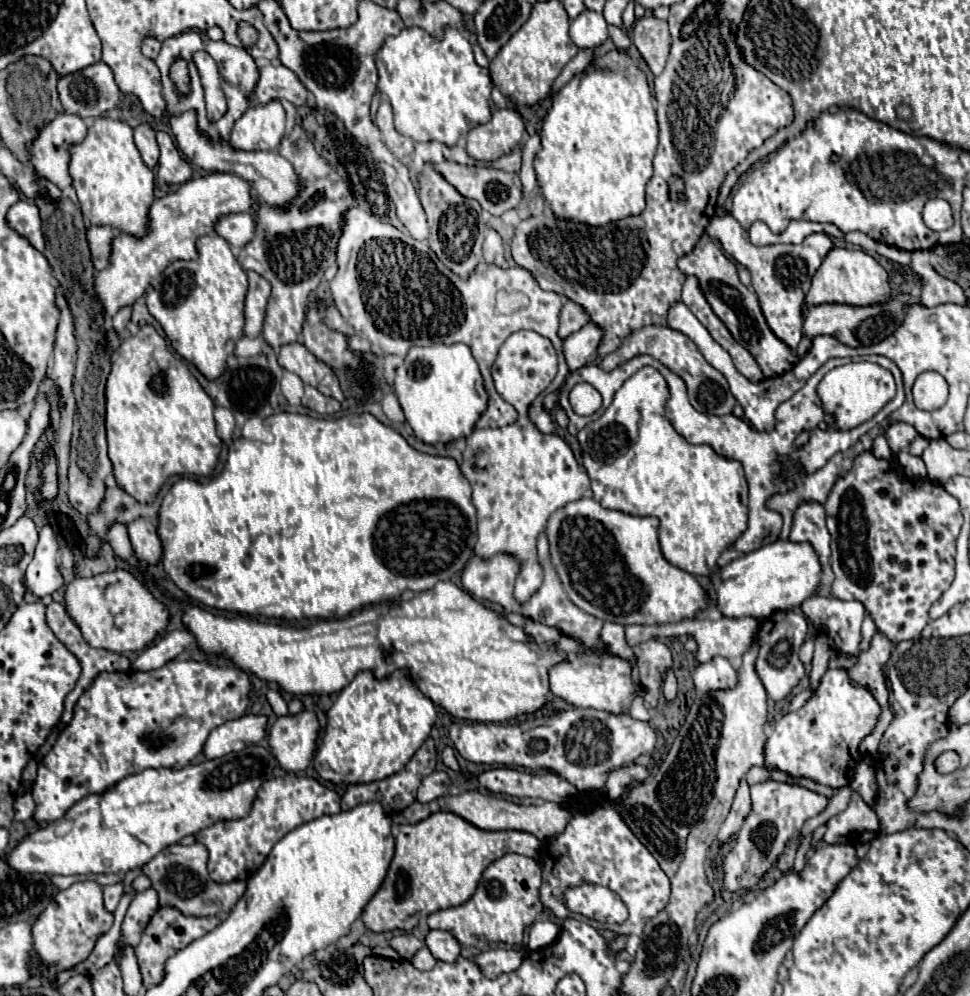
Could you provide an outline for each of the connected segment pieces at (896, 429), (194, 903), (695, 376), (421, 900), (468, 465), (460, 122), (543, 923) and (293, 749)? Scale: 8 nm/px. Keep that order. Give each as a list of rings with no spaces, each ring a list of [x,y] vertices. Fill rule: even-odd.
[[[906,422],[890,424],[890,428],[886,430],[886,440],[894,454],[898,454],[900,450],[906,450],[916,436],[918,436],[918,432],[914,430],[914,426],[910,426]]]
[[[200,842],[192,846],[172,844],[160,854],[156,854],[146,866],[142,866],[142,874],[150,878],[152,888],[158,892],[160,906],[178,908],[184,916],[218,916],[218,904],[220,904],[220,912],[226,914],[244,894],[246,882],[242,880],[234,880],[228,884],[214,882],[208,876],[206,860],[208,860],[208,852]]]
[[[646,326],[646,328],[642,328],[642,330],[636,330],[636,332],[632,332],[632,334],[624,340],[624,344],[622,344],[616,352],[612,352],[612,354],[608,354],[608,356],[602,358],[602,368],[604,368],[606,372],[610,372],[610,370],[614,370],[616,366],[624,364],[626,360],[630,360],[630,358],[634,358],[634,356],[638,356],[638,354],[648,354],[648,356],[660,360],[660,362],[662,362],[666,368],[670,368],[674,374],[678,374],[678,376],[686,382],[690,404],[692,404],[698,412],[704,412],[704,414],[718,414],[718,416],[732,412],[736,400],[734,400],[732,392],[728,390],[726,378],[724,378],[716,368],[712,368],[712,366],[704,360],[704,356],[698,352],[698,348],[694,346],[694,342],[692,342],[688,336],[684,336],[682,332],[672,330],[672,328],[666,328],[666,326]]]
[[[436,812],[418,824],[404,824],[396,834],[396,854],[386,880],[366,904],[362,920],[372,932],[412,930],[420,916],[464,904],[474,894],[482,872],[508,852],[518,852],[518,832],[486,832],[452,812]]]
[[[520,410],[520,418],[514,424],[500,428],[500,434],[494,434],[494,430],[474,430],[466,440],[464,462],[460,468],[472,482],[472,504],[478,510],[478,544],[474,552],[484,560],[490,560],[494,554],[510,554],[518,560],[520,574],[516,578],[516,600],[524,604],[542,586],[544,574],[536,554],[538,534],[546,530],[548,518],[558,508],[564,508],[568,502],[584,496],[590,488],[590,478],[586,470],[580,468],[570,446],[556,434],[542,434],[528,420],[526,410]]]
[[[422,28],[402,30],[398,36],[386,40],[380,48],[378,58],[378,88],[384,92],[394,108],[394,126],[404,136],[410,136],[414,142],[442,142],[446,146],[456,146],[460,136],[470,132],[478,124],[486,124],[492,116],[490,92],[492,92],[492,78],[486,68],[480,68],[474,60],[474,52],[470,42],[454,28],[446,28],[442,40],[434,40]]]
[[[538,920],[532,924],[532,930],[530,930],[530,942],[528,942],[528,948],[530,950],[538,950],[546,944],[552,944],[558,936],[560,928],[552,922],[552,920]]]
[[[298,712],[296,716],[280,716],[268,734],[268,746],[284,770],[306,770],[316,752],[320,722],[314,712]]]

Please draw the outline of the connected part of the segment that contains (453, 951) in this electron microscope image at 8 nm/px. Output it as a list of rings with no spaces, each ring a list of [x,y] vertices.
[[[430,930],[424,938],[428,950],[432,952],[432,956],[436,960],[442,962],[454,962],[460,956],[460,944],[454,940],[454,936],[450,932],[442,932],[442,930]]]

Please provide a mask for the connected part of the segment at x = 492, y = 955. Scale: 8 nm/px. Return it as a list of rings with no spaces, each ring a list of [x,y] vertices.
[[[494,948],[494,950],[486,950],[478,956],[474,956],[474,964],[478,964],[478,968],[482,968],[482,974],[486,978],[496,978],[502,972],[512,972],[520,966],[524,958],[524,952],[514,950],[514,948]]]

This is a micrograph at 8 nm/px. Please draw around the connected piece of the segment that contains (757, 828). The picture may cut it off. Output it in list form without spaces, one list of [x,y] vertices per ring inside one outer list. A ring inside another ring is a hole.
[[[774,780],[750,786],[750,794],[752,794],[752,812],[744,820],[742,830],[736,836],[736,844],[728,852],[722,864],[724,886],[730,892],[750,890],[752,886],[756,886],[758,878],[762,878],[764,872],[776,864],[776,858],[782,854],[786,842],[798,834],[798,830],[808,818],[820,814],[828,804],[828,798],[822,794],[806,790],[798,784],[784,784]]]

